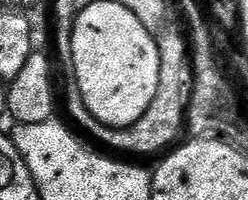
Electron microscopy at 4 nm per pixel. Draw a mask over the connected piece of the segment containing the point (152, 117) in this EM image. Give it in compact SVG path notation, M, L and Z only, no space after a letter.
M173 22L165 23L159 29L156 36L156 45L160 55L160 69L158 70L158 94L154 94L154 102L146 106L146 114L138 118L128 128L108 128L105 124L99 124L84 104L82 94L78 90L78 82L75 78L68 78L62 88L62 104L68 107L68 116L84 132L89 132L100 144L105 144L113 153L129 152L132 156L152 156L155 152L163 153L171 149L181 139L189 119L190 98L194 90L194 74L192 73L192 54L190 40L178 25Z

